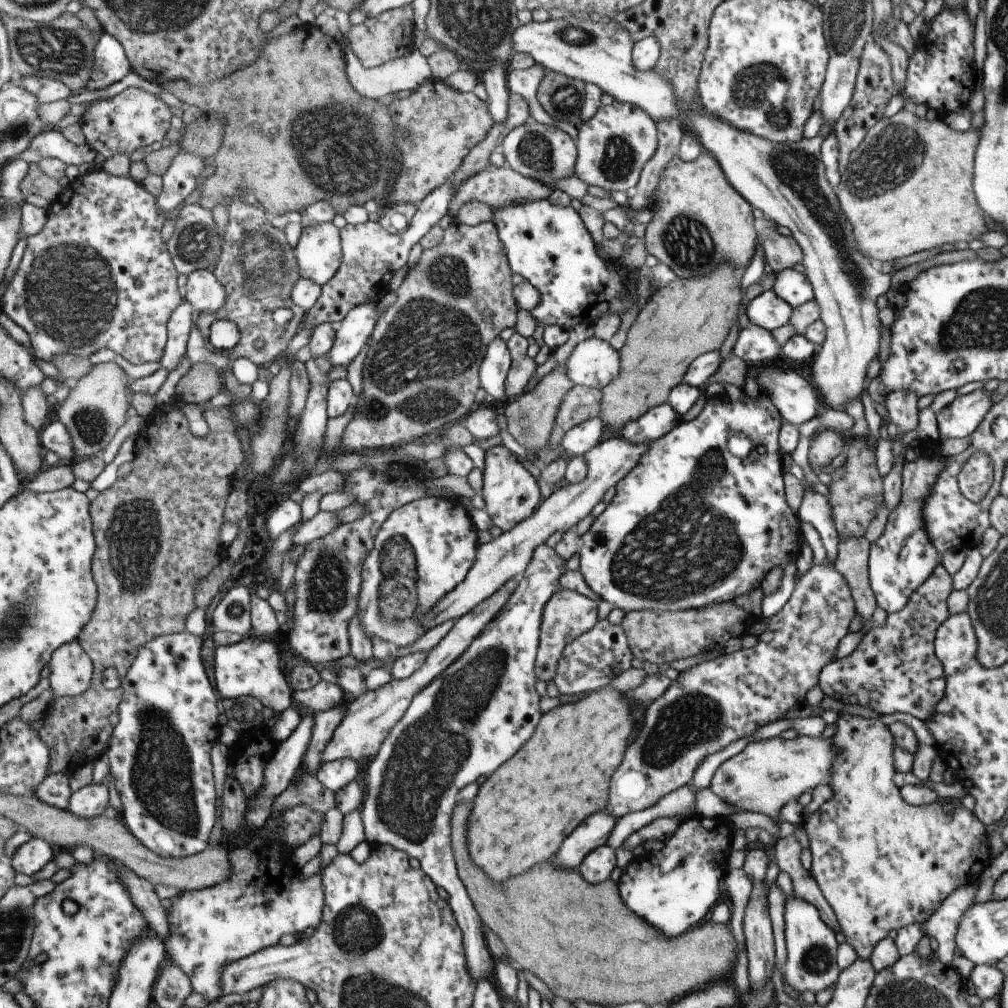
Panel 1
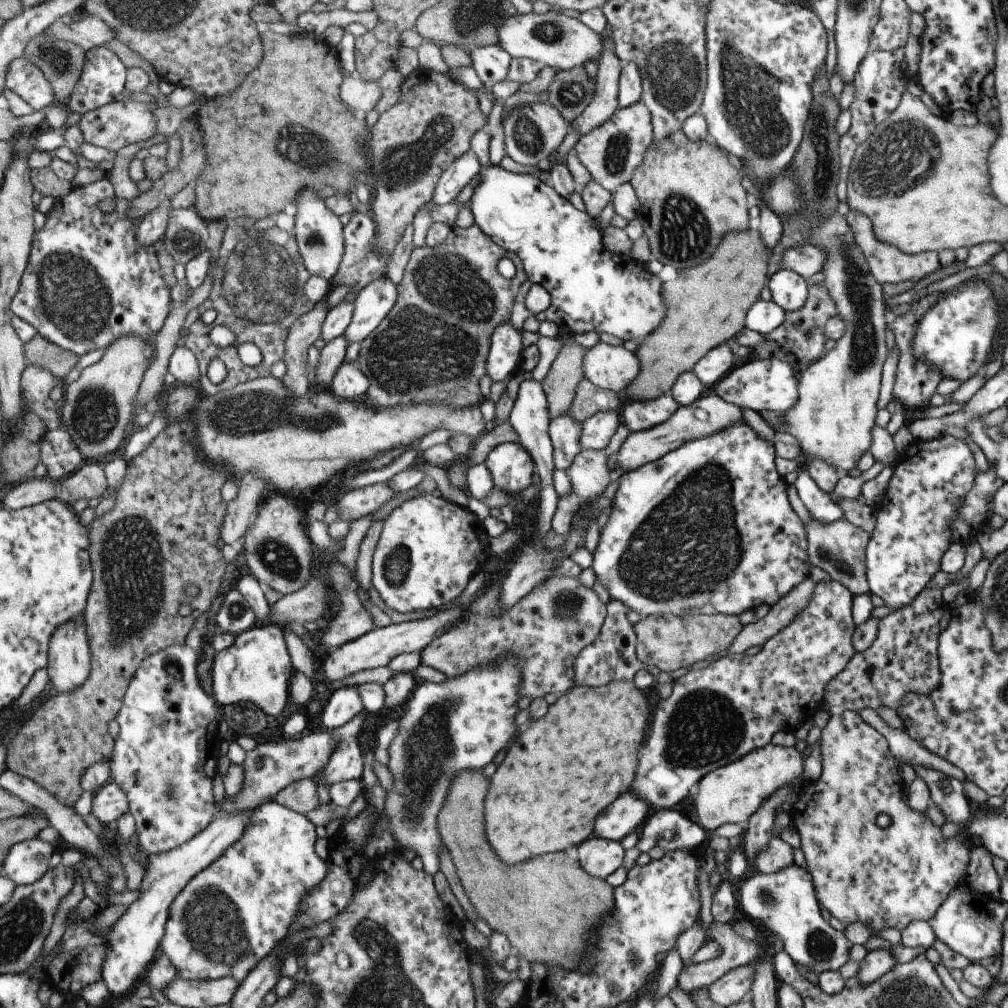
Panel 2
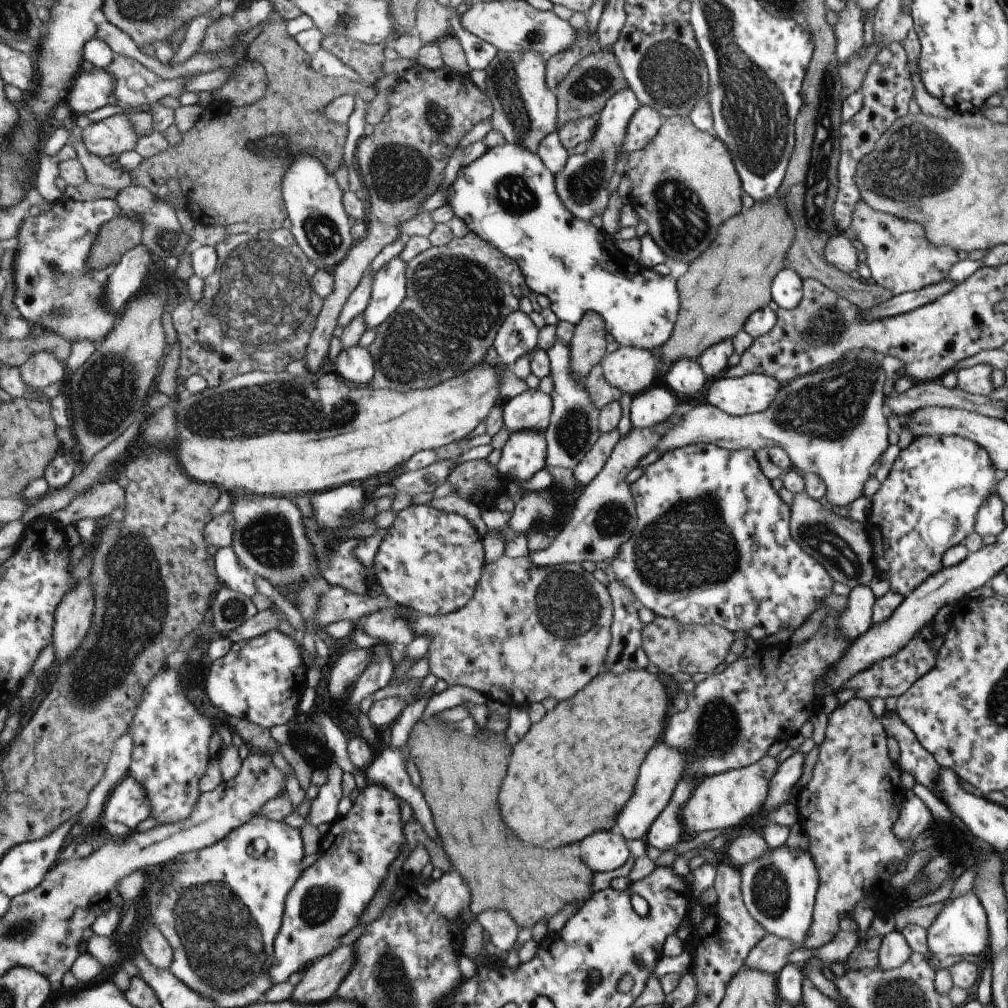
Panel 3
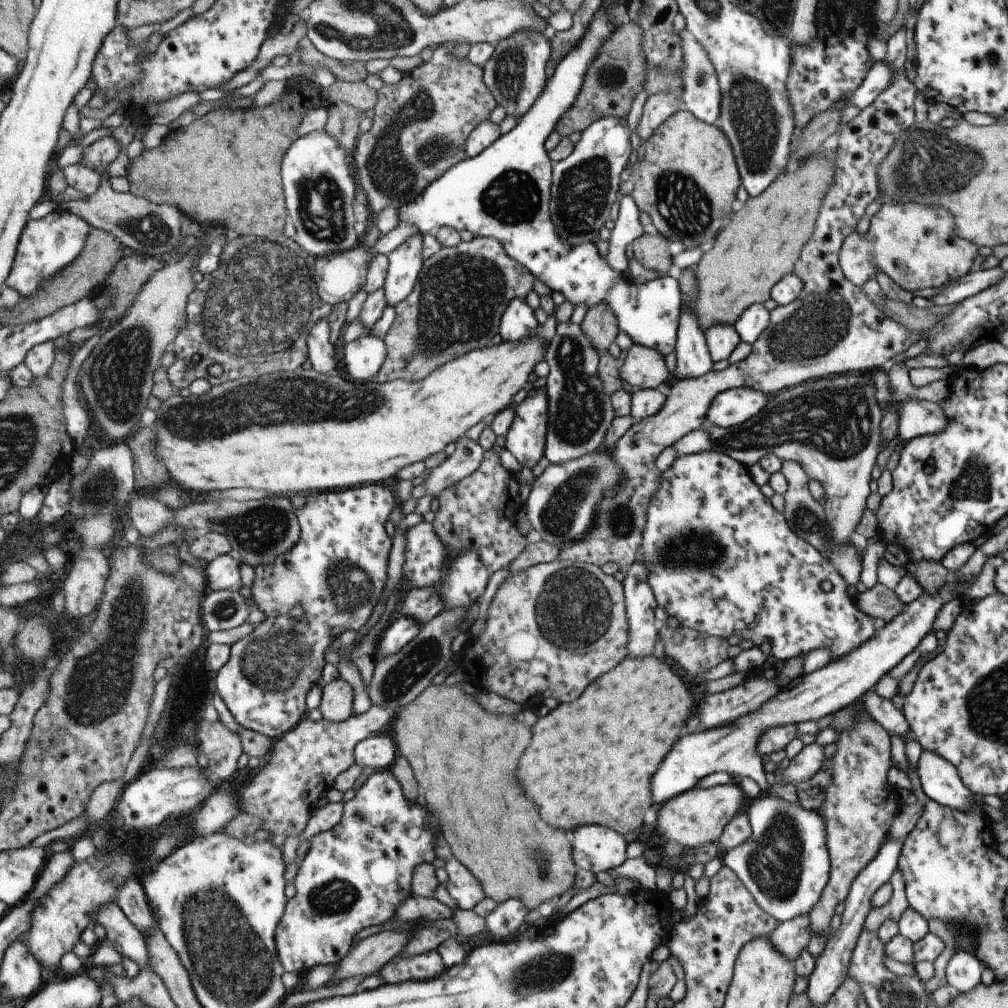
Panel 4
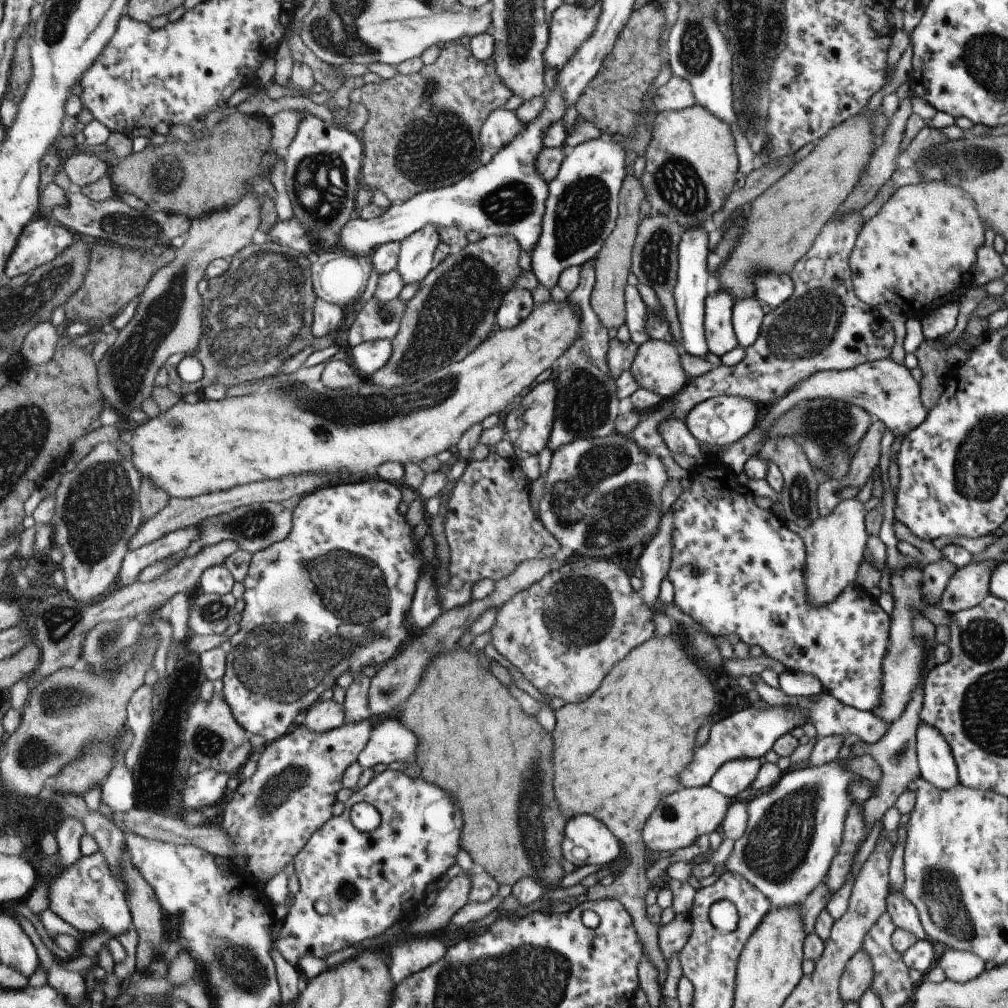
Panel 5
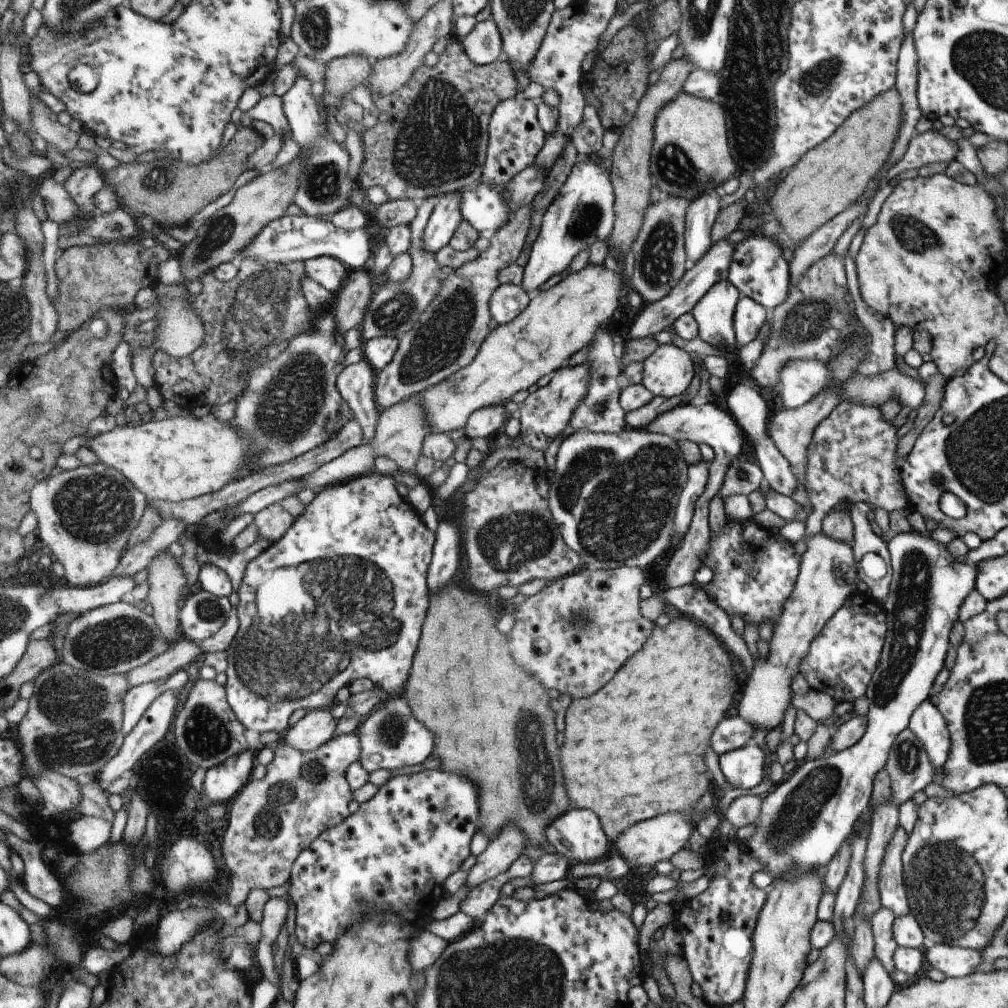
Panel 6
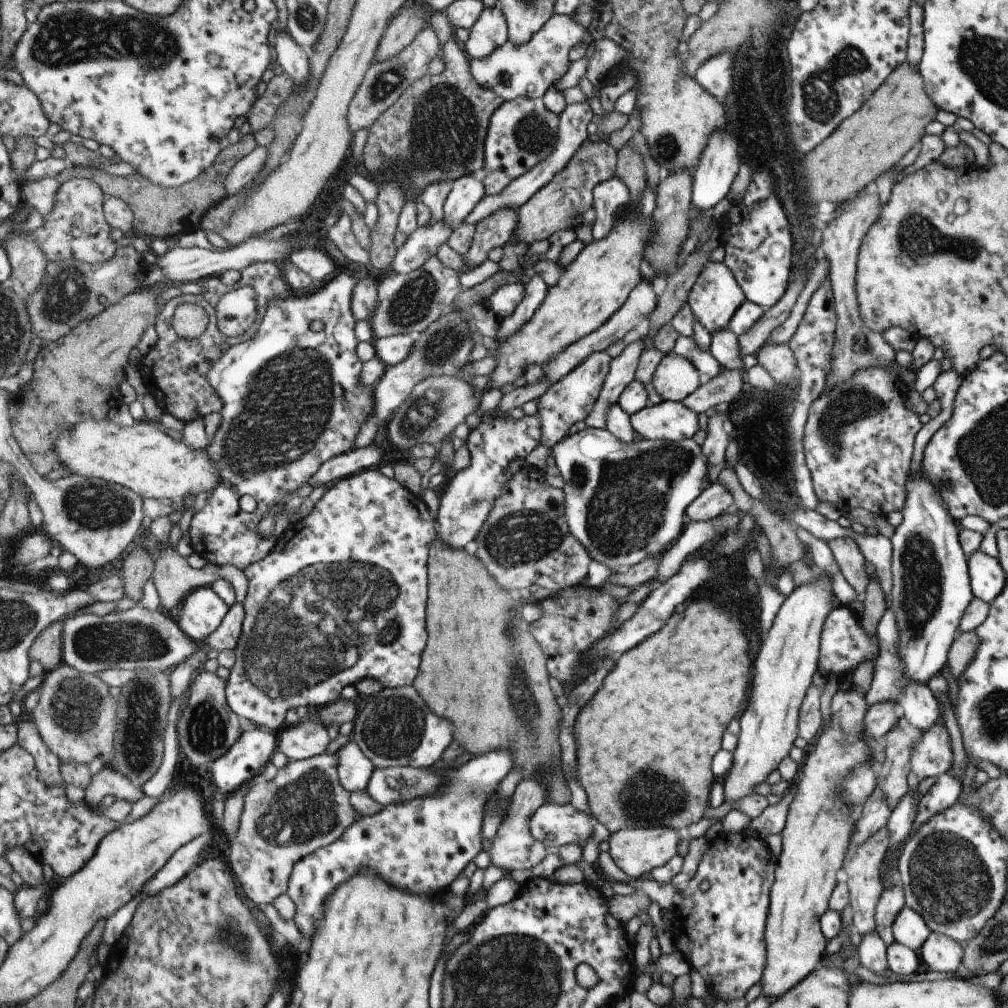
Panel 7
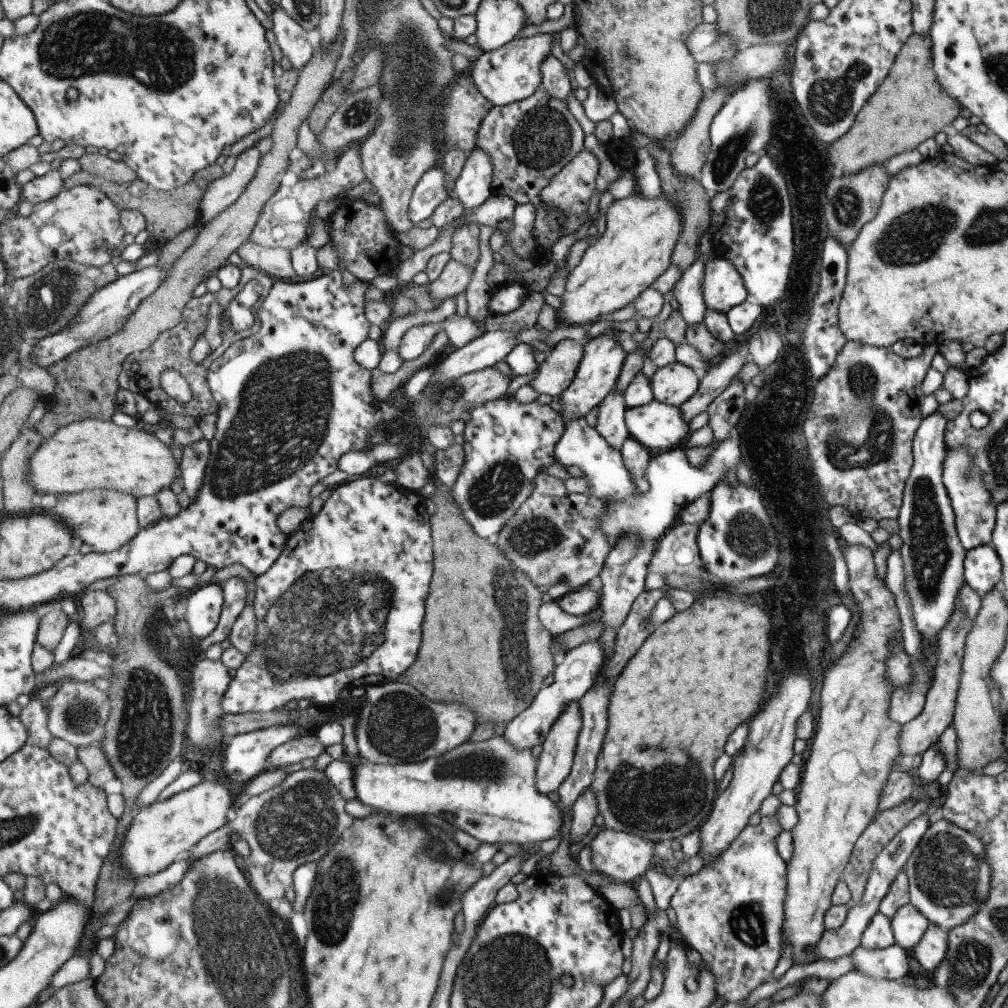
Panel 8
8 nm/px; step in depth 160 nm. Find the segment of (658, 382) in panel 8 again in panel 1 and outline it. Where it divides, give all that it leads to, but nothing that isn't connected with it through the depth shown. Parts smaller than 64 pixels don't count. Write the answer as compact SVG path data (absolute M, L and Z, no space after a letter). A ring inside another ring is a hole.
M595 336L581 341L565 364L571 380L576 385L585 385L589 388L602 389L620 374L620 356L617 356L612 345Z

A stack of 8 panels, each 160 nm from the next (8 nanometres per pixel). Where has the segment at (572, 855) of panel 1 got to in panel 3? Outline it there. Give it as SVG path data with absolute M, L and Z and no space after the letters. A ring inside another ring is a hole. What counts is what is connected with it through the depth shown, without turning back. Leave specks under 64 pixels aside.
M663 742L649 752L649 760L641 764L641 780L637 780L637 792L633 792L633 800L620 810L613 826L614 832L625 837L625 840L643 840L651 823L659 813L669 804L671 793L677 782L680 781L682 772L686 768L685 752L677 752L677 748L669 748Z

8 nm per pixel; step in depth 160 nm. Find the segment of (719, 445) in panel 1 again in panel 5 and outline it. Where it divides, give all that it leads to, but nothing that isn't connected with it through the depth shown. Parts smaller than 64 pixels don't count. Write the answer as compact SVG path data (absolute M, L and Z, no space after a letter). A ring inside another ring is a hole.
M707 461L703 466L694 467L689 472L689 481L691 484L689 490L679 493L677 500L671 506L672 513L674 514L674 531L672 532L671 542L672 553L665 577L669 578L674 588L672 601L677 605L677 608L691 616L695 622L699 622L709 635L725 638L727 634L737 634L741 638L741 642L745 642L747 646L753 646L753 644L759 646L765 652L765 656L780 662L787 671L813 675L820 682L822 690L836 698L841 704L860 711L870 711L873 707L882 703L882 695L880 694L881 663L884 659L886 645L888 644L890 616L877 605L876 599L869 592L853 584L847 585L832 603L822 607L811 607L806 602L806 597L804 596L805 549L800 536L789 530L786 527L786 523L779 520L770 510L757 507L753 503L752 494L745 487L744 481L718 462L710 464ZM691 570L697 570L699 574L693 577Z

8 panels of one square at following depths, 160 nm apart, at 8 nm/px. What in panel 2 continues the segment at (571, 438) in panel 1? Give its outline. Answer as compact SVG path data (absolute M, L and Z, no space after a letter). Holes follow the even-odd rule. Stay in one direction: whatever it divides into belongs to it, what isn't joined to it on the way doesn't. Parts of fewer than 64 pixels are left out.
M597 411L584 422L582 445L584 449L601 450L607 446L609 438L618 426L619 413Z

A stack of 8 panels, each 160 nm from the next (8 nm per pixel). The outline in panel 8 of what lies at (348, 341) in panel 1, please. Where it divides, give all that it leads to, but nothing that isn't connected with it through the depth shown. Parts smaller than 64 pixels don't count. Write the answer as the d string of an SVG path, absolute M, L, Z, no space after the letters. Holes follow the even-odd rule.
M477 147L469 154L453 194L467 209L473 209L481 207L493 197L494 163L488 152L481 148Z

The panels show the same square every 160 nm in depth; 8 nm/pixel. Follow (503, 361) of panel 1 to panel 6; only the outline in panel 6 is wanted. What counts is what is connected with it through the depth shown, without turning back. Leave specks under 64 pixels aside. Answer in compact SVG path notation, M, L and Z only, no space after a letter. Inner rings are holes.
M502 284L492 296L492 318L498 325L513 322L530 305L531 301L531 294L522 286Z

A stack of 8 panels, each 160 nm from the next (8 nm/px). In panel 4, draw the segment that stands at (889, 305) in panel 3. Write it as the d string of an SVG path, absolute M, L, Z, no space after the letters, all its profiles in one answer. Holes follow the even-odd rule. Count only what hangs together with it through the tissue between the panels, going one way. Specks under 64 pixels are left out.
M999 265L990 269L980 269L976 272L969 271L965 276L941 290L936 296L931 297L930 300L935 306L961 302L964 298L997 284L1004 278L1005 273Z

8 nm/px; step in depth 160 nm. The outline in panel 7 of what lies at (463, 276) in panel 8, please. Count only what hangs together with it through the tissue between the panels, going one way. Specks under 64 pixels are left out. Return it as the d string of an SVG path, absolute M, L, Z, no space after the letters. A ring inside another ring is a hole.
M503 209L476 226L476 235L470 251L464 256L466 270L475 270L483 262L487 262L489 252L497 246L504 247L515 234L520 224L520 216L516 210Z

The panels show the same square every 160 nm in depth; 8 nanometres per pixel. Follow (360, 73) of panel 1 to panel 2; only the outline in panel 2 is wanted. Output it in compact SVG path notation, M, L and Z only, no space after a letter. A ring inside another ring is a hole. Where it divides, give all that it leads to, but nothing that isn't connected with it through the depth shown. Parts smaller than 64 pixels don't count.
M355 73L352 77L344 79L340 97L348 109L363 115L374 109L381 97L381 90L378 82L363 81L361 75Z

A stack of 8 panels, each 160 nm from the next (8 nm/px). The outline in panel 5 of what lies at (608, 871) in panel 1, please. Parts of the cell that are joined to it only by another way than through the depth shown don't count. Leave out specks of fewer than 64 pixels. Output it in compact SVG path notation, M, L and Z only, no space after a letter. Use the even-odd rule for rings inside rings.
M585 814L585 816L576 816L568 820L564 838L564 858L575 867L589 866L589 864L602 867L613 865L614 861L622 860L625 851L625 845L613 836L613 832L606 825L595 820L593 816Z

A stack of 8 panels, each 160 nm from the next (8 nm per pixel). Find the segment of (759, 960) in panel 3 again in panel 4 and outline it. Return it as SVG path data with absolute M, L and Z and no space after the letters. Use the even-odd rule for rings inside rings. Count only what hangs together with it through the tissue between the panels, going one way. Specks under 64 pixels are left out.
M808 914L778 923L769 932L770 943L790 962L806 948L810 939L810 920Z

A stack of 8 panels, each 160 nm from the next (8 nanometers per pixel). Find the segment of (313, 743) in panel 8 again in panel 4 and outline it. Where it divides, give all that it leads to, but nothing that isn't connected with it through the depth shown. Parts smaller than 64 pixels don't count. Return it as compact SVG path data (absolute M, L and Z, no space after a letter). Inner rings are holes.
M341 677L325 686L319 708L323 718L340 723L354 715L354 692Z

